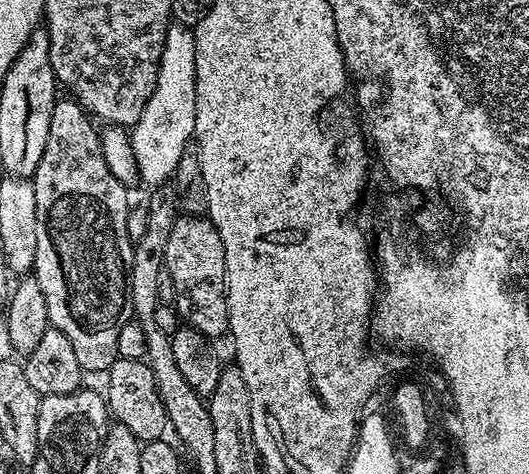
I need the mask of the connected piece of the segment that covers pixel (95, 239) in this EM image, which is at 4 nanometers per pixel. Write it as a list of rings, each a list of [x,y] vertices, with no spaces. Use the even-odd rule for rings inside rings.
[[[74,99],[66,100],[56,100],[53,115],[49,115],[45,155],[41,155],[33,178],[37,195],[37,255],[33,276],[45,294],[51,328],[61,331],[73,343],[73,355],[77,355],[82,369],[88,374],[102,374],[120,357],[117,335],[133,317],[129,279],[135,246],[127,234],[129,189],[109,171],[99,149],[97,133],[91,130],[93,121],[87,110]]]

